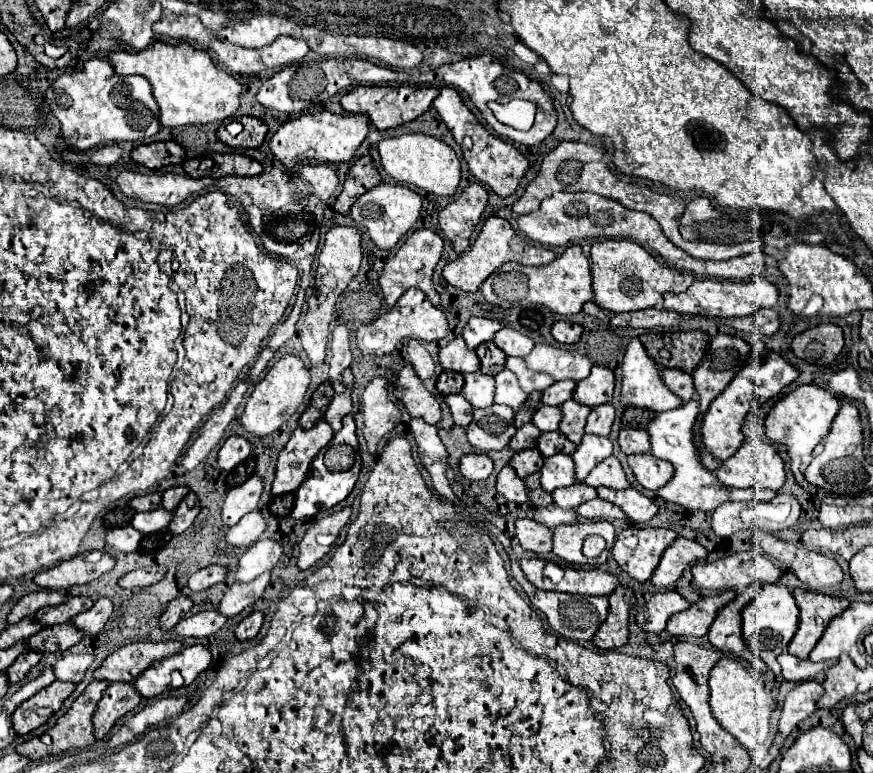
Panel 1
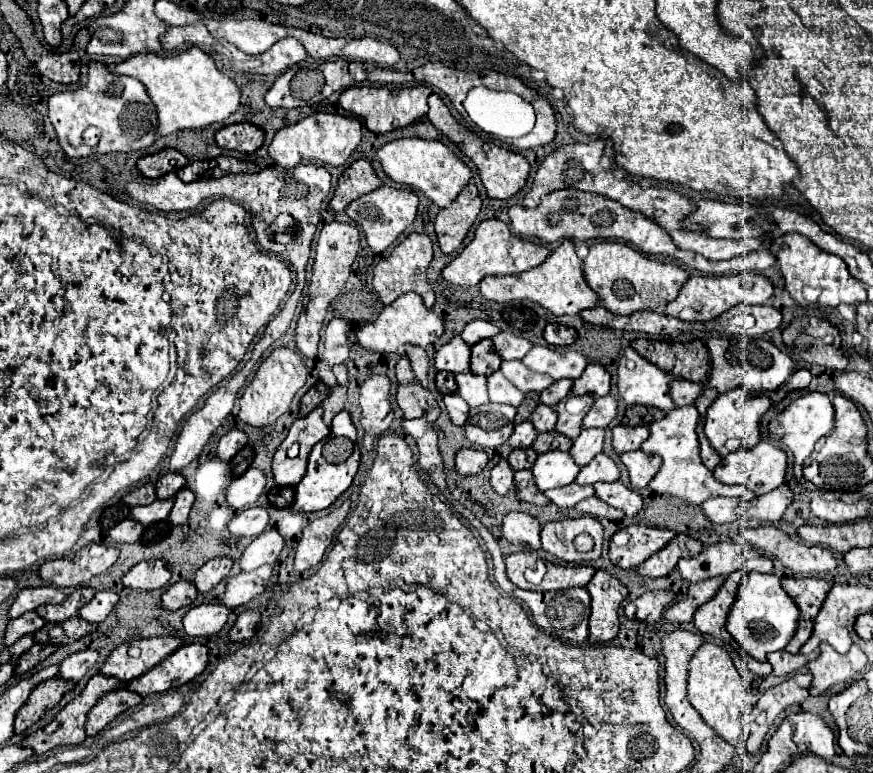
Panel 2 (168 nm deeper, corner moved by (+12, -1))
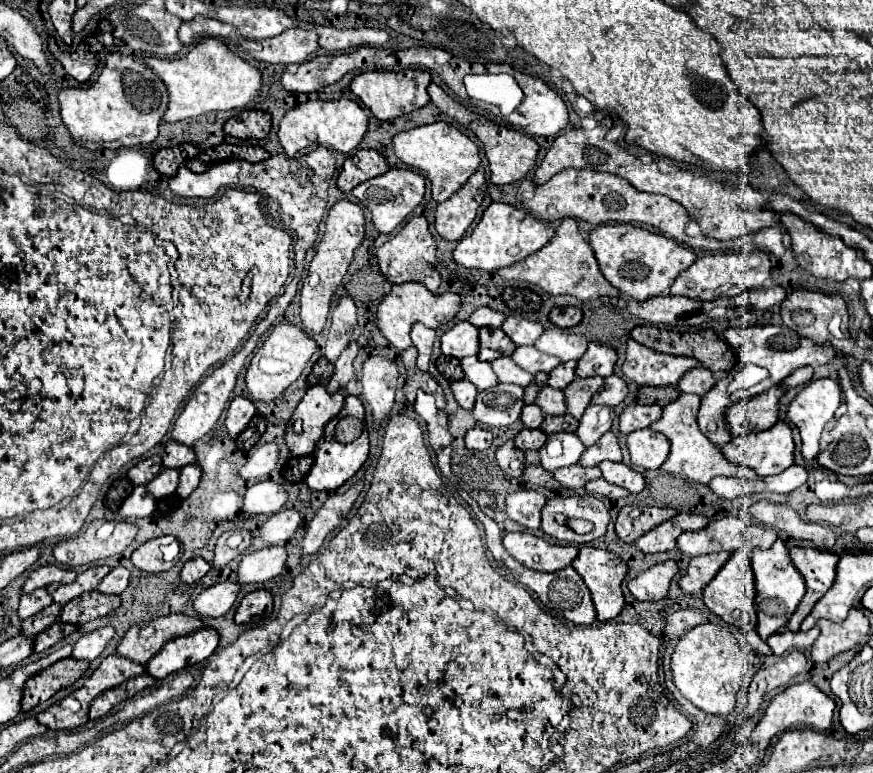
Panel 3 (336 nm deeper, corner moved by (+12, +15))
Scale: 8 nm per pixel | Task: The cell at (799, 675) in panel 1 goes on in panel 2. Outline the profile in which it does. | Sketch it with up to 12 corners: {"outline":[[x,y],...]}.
{"outline":[[768,654],[776,676],[804,668],[812,654]]}

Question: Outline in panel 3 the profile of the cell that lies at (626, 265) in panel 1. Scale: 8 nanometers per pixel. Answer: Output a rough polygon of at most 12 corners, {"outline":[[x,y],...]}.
{"outline":[[604,224],[590,246],[604,278],[636,302],[696,260],[632,224]]}

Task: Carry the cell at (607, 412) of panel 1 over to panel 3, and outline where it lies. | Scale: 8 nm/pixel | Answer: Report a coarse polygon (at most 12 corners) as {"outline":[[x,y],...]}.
{"outline":[[608,376],[592,396],[592,404],[618,406],[628,386],[618,376]]}

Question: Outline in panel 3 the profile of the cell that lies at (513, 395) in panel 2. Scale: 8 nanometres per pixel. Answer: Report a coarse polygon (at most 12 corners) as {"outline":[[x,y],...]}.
{"outline":[[496,358],[492,370],[500,382],[526,388],[532,374],[510,358]]}

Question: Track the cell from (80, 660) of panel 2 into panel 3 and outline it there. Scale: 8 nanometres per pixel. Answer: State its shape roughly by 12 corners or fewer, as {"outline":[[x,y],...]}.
{"outline":[[112,626],[84,634],[72,650],[74,660],[94,660],[114,636]]}

